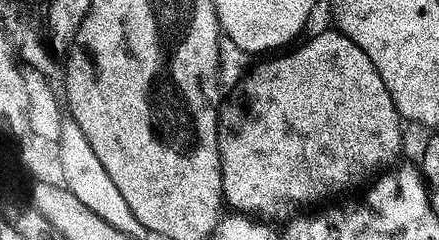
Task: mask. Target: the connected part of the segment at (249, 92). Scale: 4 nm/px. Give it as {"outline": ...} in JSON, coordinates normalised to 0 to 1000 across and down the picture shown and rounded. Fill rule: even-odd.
{"outline":[[[774,129],[756,133],[731,138],[715,171],[699,175],[688,204],[670,200],[658,213],[670,213],[670,221],[651,217],[647,229],[631,229],[613,246],[624,246],[624,254],[613,254],[606,271],[590,275],[588,267],[524,400],[531,408],[524,421],[519,408],[501,442],[508,796],[513,800],[519,867],[531,867],[524,875],[549,896],[565,896],[579,913],[601,913],[613,929],[640,917],[640,925],[647,925],[651,913],[702,875],[695,871],[702,854],[713,854],[720,838],[740,838],[759,813],[800,783],[804,771],[818,767],[827,738],[845,725],[845,733],[852,733],[868,708],[884,708],[911,675],[909,654],[918,629],[918,529],[923,521],[913,471],[904,454],[904,433],[891,413],[891,388],[882,375],[879,346],[872,342],[872,321],[863,313],[863,296],[856,292],[843,233],[804,167]]]}

